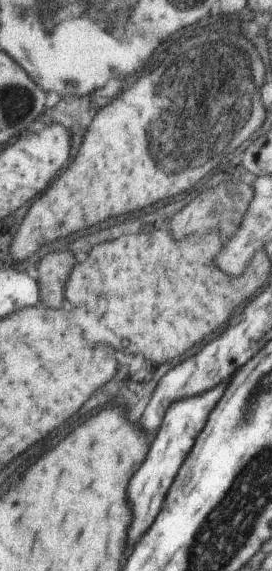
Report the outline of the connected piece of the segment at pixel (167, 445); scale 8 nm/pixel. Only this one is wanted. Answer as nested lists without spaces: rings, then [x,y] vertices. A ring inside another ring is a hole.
[[[219,385],[210,392],[177,401],[176,405],[172,405],[172,413],[168,413],[168,417],[164,417],[164,429],[160,429],[160,433],[152,441],[152,453],[148,453],[148,461],[144,461],[144,469],[140,469],[140,473],[136,473],[136,477],[132,477],[132,485],[128,485],[128,501],[134,511],[132,525],[128,527],[128,547],[134,547],[140,541],[140,537],[148,531],[148,527],[154,523],[156,515],[162,509],[164,497],[166,497],[170,485],[174,483],[178,469],[182,467],[184,457],[192,449],[198,433],[204,429],[206,419],[208,419],[210,411],[214,409],[214,405],[218,403],[218,399],[222,397],[224,389],[226,389],[226,385]]]

